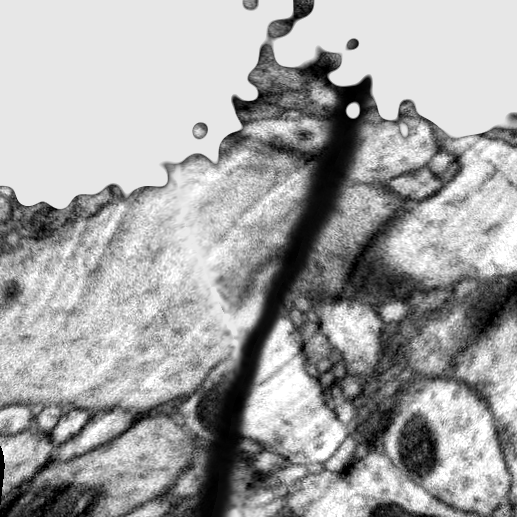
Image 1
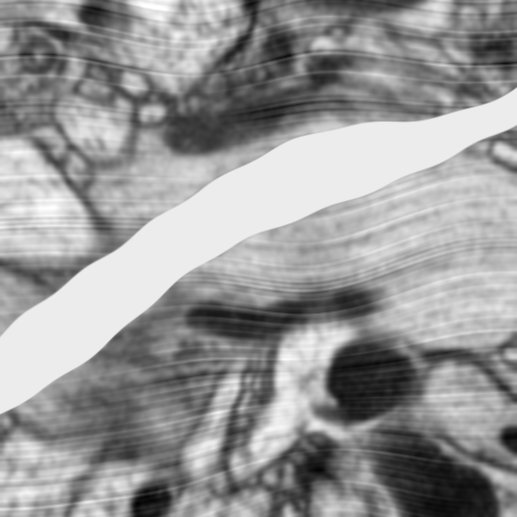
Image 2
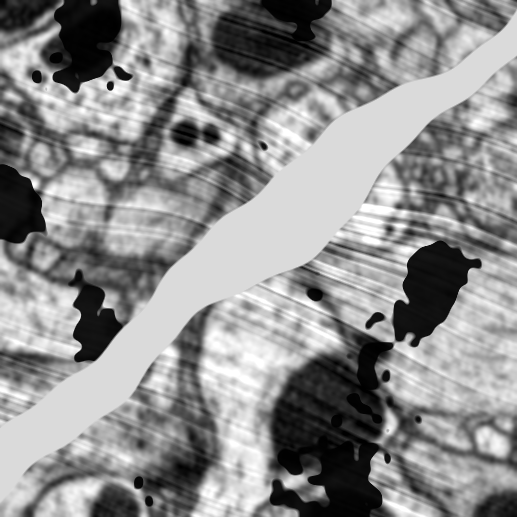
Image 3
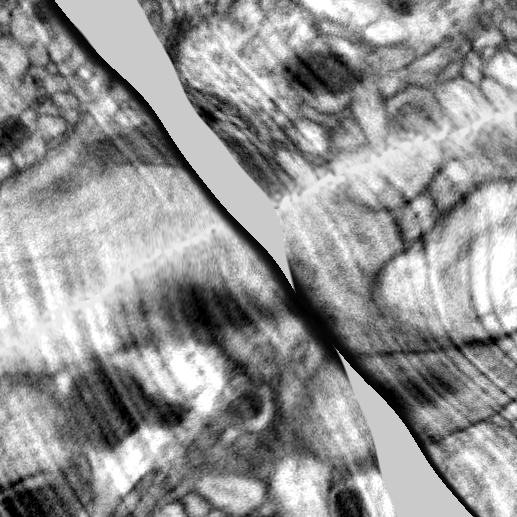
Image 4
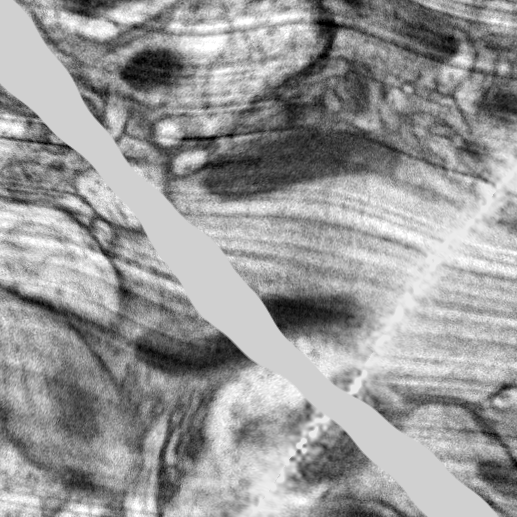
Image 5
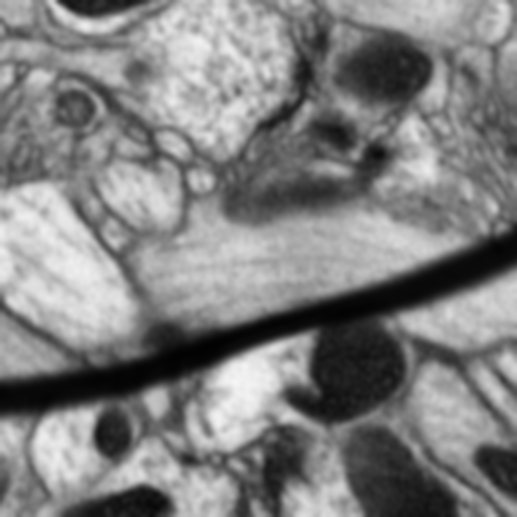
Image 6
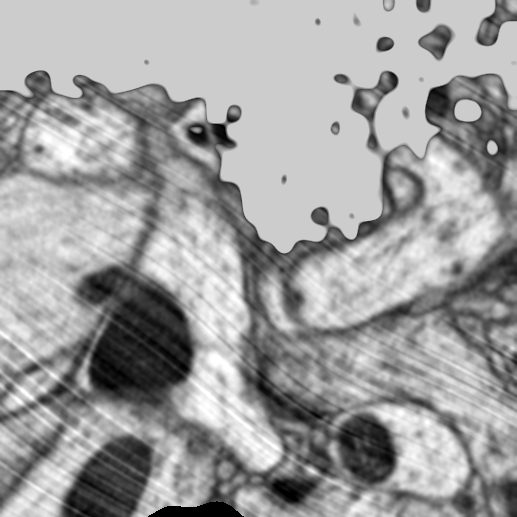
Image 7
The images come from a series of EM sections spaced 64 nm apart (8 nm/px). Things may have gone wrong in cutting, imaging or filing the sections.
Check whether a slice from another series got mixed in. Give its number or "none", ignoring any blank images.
none

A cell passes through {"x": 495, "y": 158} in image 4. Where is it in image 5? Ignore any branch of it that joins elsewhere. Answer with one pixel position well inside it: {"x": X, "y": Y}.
{"x": 73, "y": 204}

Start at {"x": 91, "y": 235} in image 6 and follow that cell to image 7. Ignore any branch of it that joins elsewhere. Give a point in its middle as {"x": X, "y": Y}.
{"x": 443, "y": 242}

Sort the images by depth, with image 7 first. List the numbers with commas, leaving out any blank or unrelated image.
7, 3, 1, 6, 2, 5, 4

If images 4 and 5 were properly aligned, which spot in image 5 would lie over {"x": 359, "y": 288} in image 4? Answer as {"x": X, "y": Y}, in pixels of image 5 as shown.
{"x": 128, "y": 308}

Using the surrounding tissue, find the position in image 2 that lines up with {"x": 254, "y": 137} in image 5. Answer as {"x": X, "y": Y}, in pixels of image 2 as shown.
{"x": 203, "y": 103}

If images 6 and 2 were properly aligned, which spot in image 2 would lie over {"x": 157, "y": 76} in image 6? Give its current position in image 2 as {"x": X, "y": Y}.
{"x": 116, "y": 19}

